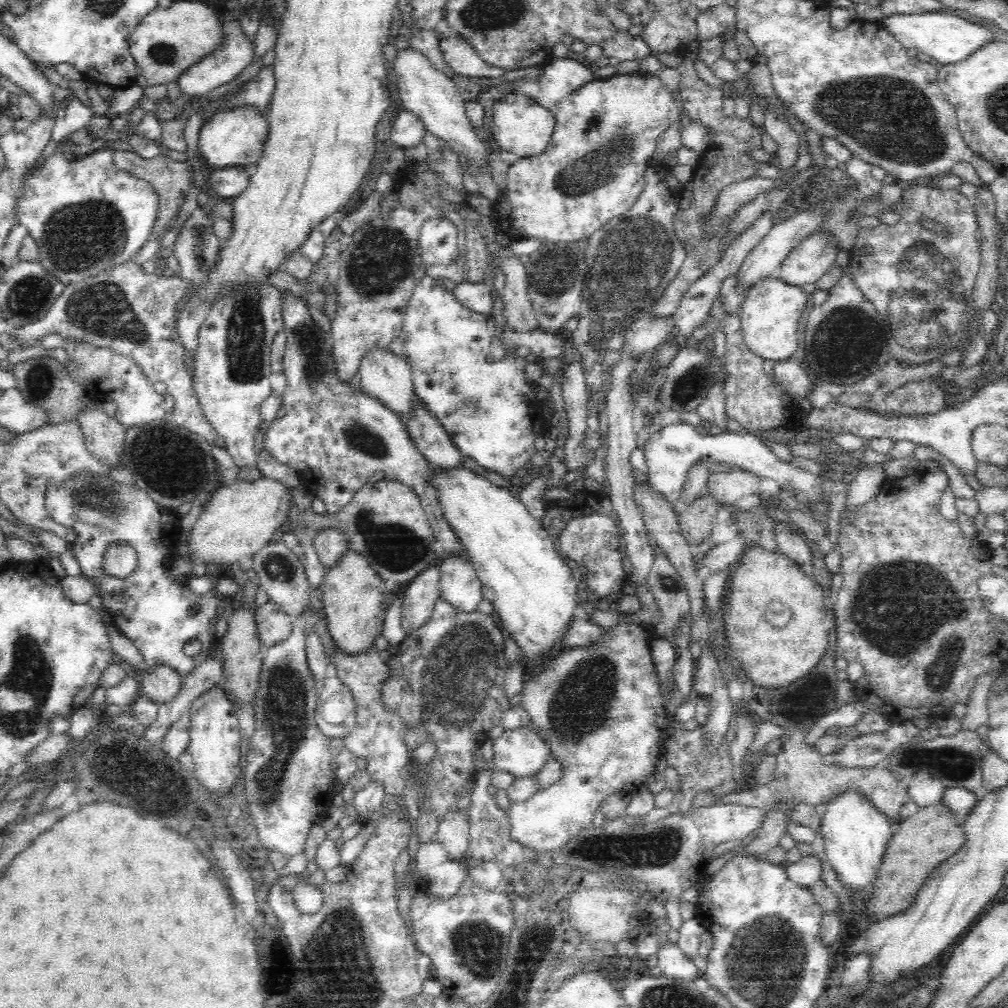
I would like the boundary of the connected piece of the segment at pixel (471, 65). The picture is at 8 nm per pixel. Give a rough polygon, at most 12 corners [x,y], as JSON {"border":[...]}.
{"border":[[464,37],[439,41],[446,64],[459,75],[500,78]]}

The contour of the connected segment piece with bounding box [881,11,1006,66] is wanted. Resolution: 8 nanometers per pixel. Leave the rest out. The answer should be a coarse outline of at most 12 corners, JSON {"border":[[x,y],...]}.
{"border":[[961,13],[893,14],[903,47],[953,65],[1006,38]]}

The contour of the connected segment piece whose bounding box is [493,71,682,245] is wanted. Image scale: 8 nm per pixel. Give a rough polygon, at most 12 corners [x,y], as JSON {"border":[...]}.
{"border":[[593,78],[506,170],[497,232],[577,243],[637,202],[681,103]]}

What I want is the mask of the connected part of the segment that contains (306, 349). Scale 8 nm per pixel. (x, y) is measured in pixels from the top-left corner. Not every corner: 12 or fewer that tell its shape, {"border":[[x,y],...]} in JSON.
{"border":[[282,292],[278,462],[318,476],[324,515],[376,472],[463,545],[400,415],[335,373],[330,334]]}

